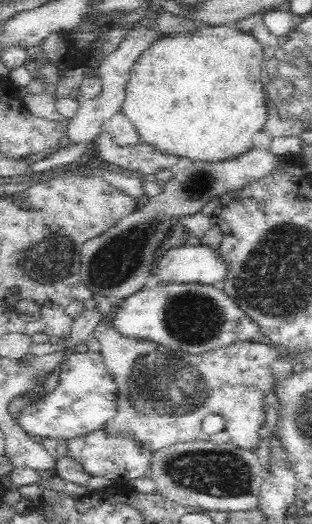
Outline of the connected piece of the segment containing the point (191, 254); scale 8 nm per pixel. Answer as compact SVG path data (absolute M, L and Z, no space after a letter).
M183 245L165 252L156 275L162 281L213 285L227 275L225 258L218 248L210 245Z

